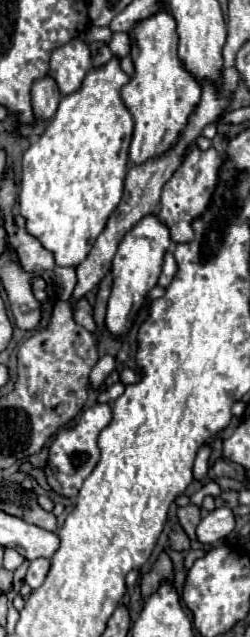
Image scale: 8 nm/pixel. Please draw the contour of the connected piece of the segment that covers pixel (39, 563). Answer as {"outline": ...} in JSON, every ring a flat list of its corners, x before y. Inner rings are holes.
{"outline":[[35,558,35,560,31,562,31,566,29,566,29,570,27,570,25,582,27,582,33,590,37,590,37,588,45,582,45,576,47,576,47,572,49,572,49,566,51,566,51,562,49,562,47,558]]}

